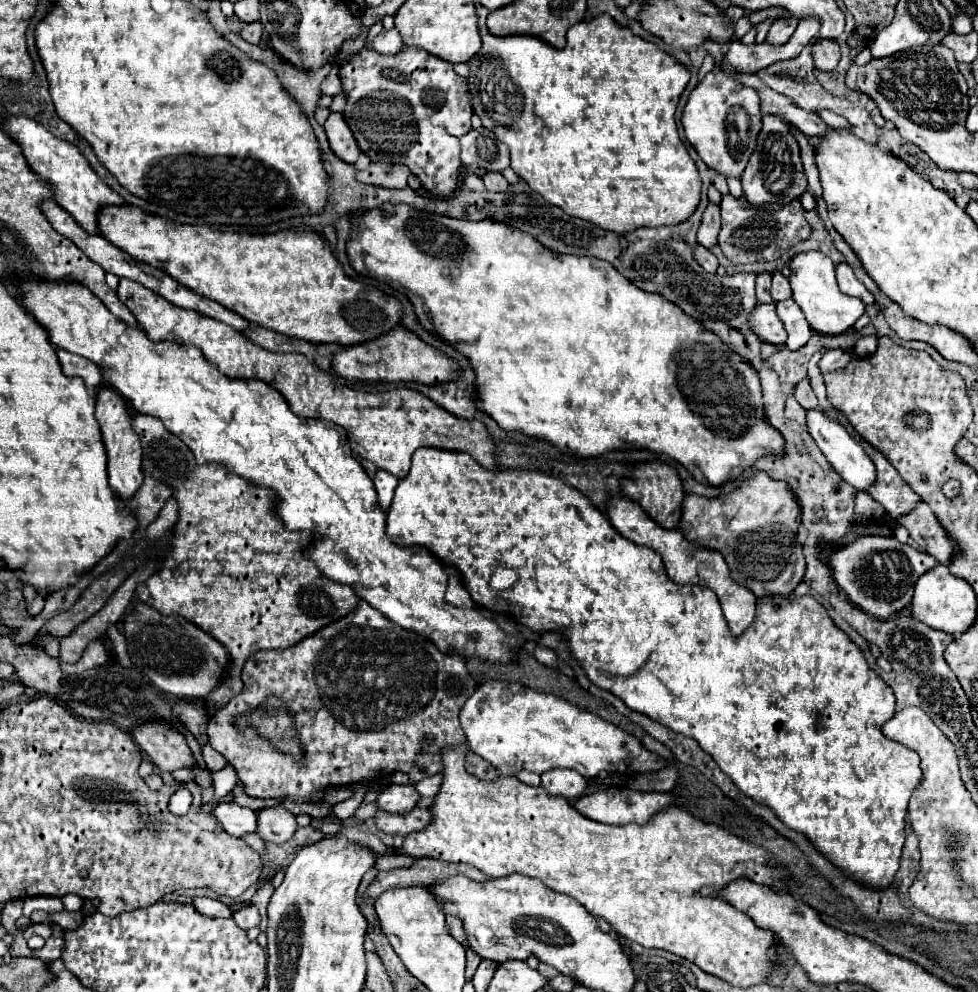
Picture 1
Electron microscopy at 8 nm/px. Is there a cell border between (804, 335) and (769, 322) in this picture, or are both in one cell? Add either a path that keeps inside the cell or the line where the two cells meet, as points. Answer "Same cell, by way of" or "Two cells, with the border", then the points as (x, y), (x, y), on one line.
Two cells, with the border (776, 303), (777, 315), (779, 316), (779, 319), (781, 319), (781, 321), (783, 322), (783, 325), (785, 326), (788, 335), (784, 346)

